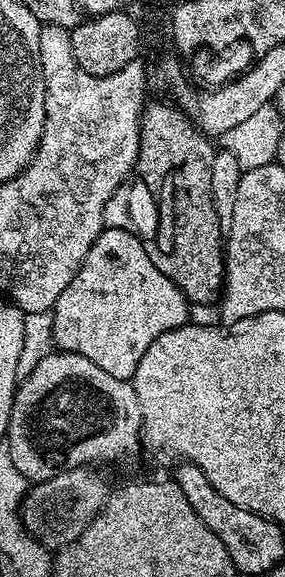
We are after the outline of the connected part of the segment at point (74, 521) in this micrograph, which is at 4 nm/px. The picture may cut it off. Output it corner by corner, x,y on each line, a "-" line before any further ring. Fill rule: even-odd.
80,466
63,472
46,482
28,487
21,502
20,516
25,529
46,548
69,546
95,520
95,516
105,508
109,500
111,487
105,483
100,469

